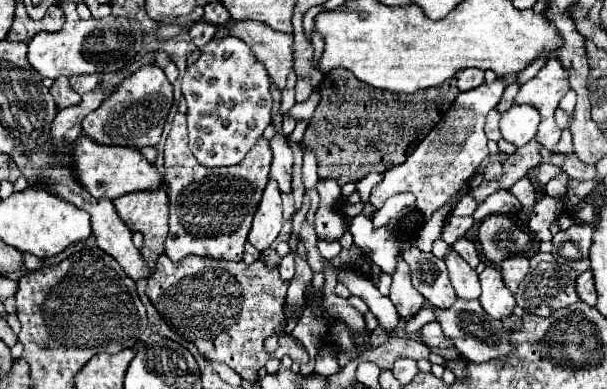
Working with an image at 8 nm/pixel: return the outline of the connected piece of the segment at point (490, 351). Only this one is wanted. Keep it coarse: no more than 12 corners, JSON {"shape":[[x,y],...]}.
{"shape":[[478,301],[430,307],[462,357],[508,357],[508,331]]}

